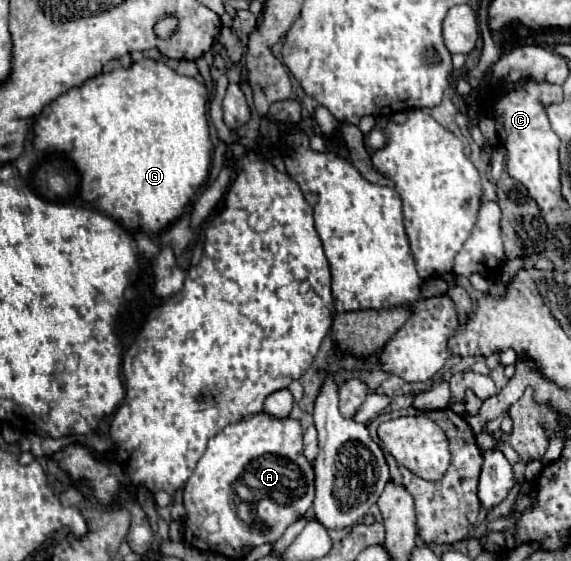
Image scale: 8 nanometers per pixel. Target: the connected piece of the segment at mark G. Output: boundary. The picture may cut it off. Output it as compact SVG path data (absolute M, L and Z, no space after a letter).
M143 59L139 63L133 63L129 69L115 69L111 73L107 73L107 75L93 77L93 79L85 81L81 87L75 87L75 89L67 91L65 95L61 95L59 99L55 99L35 119L35 141L33 141L33 145L37 149L57 149L57 151L63 151L75 163L75 167L77 167L77 171L81 175L81 197L87 203L91 203L95 209L103 211L105 215L115 217L125 227L131 227L131 229L137 229L139 227L143 233L151 235L151 233L157 233L157 231L165 229L175 219L179 219L185 213L185 209L191 203L191 199L201 189L201 185L205 183L205 179L207 179L213 143L211 143L211 137L209 137L209 127L207 127L207 117L205 117L205 111L207 111L205 109L205 103L207 103L207 89L205 89L203 83L195 81L193 77L177 75L165 63L157 63L157 61L151 61L151 59Z

